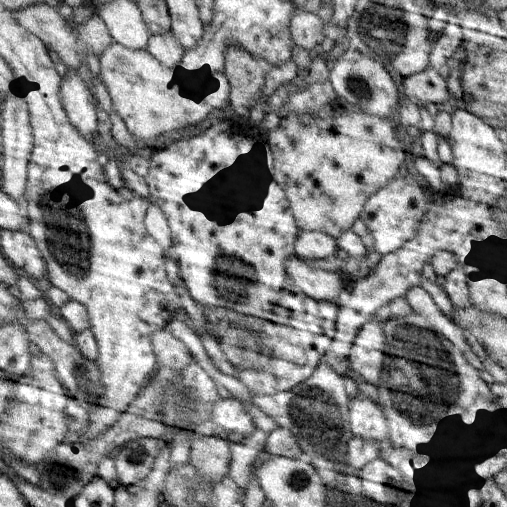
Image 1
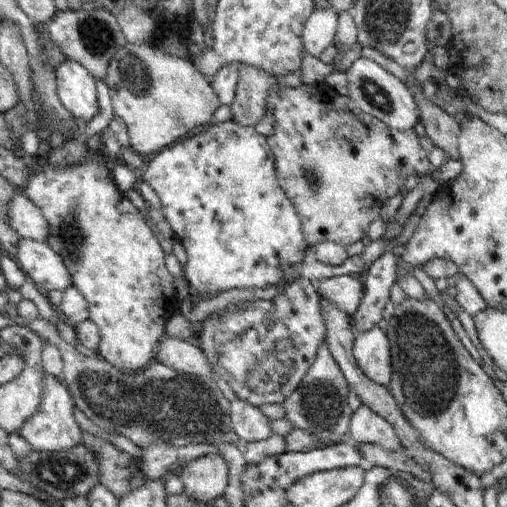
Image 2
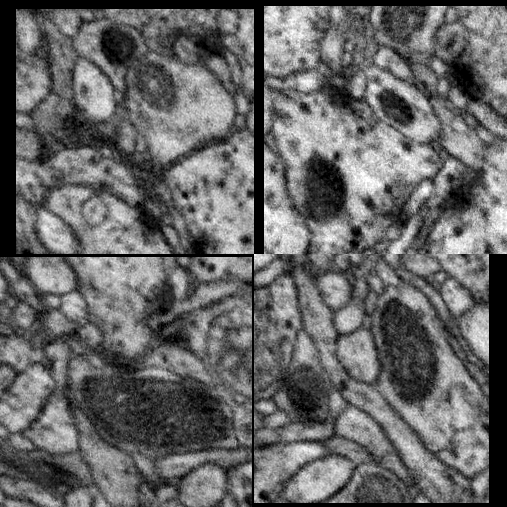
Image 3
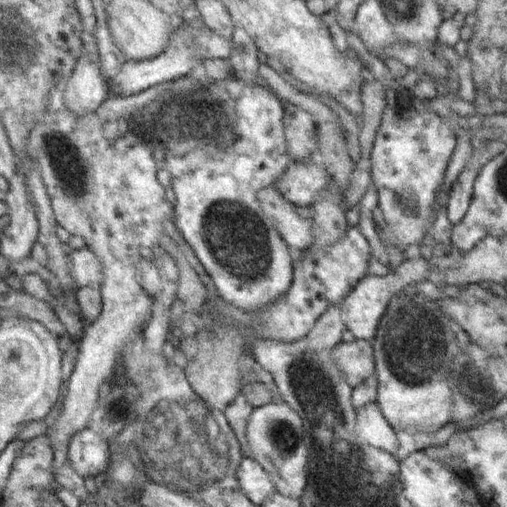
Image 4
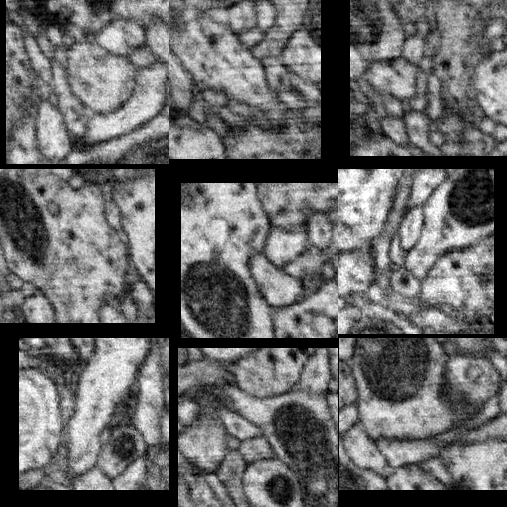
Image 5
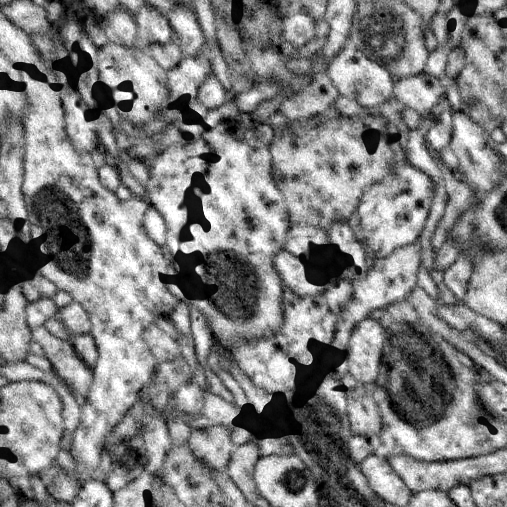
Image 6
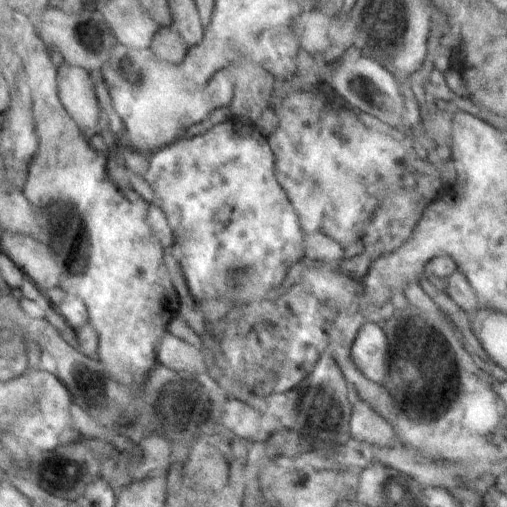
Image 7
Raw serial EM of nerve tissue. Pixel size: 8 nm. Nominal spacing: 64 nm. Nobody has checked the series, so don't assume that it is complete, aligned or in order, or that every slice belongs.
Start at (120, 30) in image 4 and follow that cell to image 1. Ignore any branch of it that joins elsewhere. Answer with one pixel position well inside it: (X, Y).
(146, 95)

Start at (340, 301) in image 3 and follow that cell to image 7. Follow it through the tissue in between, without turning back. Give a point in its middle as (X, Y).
(336, 290)

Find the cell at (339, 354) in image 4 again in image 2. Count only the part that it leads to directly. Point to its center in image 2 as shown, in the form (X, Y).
(366, 427)

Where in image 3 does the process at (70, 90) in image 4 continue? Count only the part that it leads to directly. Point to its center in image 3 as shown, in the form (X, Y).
(95, 97)

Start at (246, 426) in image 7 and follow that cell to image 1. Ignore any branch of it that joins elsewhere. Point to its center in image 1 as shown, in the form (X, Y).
(231, 414)

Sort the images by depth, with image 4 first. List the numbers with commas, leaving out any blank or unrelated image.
4, 5, 6, 1, 7, 2, 3

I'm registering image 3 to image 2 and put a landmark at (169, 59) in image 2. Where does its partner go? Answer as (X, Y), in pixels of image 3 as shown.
(185, 67)

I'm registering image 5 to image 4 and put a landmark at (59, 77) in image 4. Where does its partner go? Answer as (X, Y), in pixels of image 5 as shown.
(20, 136)

